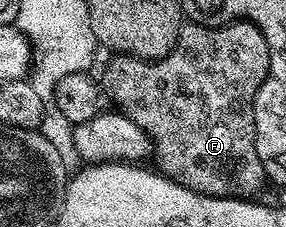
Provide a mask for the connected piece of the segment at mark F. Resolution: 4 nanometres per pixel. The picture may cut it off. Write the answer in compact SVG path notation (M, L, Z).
M238 21L236 23L226 23L223 27L204 27L198 23L186 22L181 28L177 44L161 59L137 59L133 55L112 56L113 60L105 67L105 72L99 75L99 82L106 100L109 99L114 108L126 115L135 125L139 127L149 139L151 144L151 159L153 157L156 170L160 174L166 175L171 181L183 185L200 195L215 195L218 197L228 197L231 199L248 199L252 200L261 191L261 186L266 186L265 170L263 161L259 161L259 153L255 149L255 97L263 85L263 81L269 72L269 50L267 41L263 33L254 23Z

